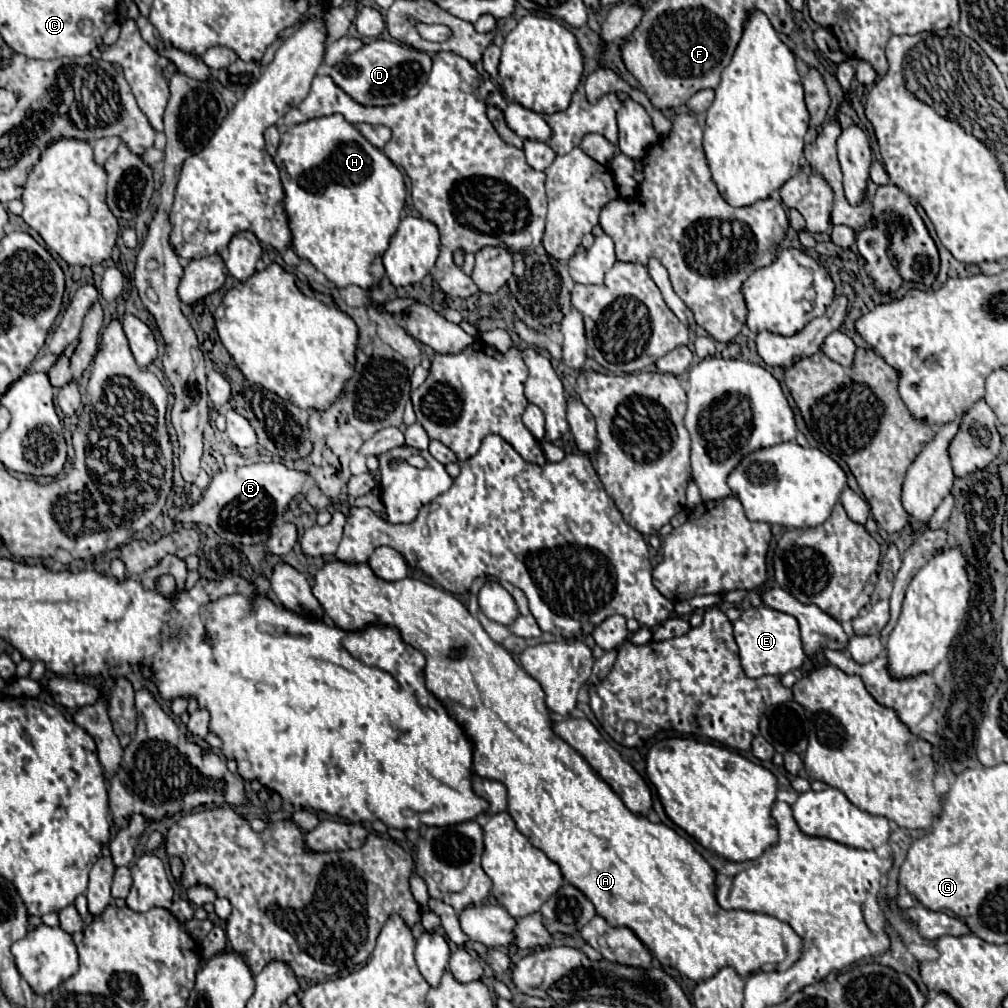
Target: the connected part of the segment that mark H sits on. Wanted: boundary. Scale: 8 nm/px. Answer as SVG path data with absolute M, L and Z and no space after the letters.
M330 114L312 118L302 124L290 126L280 140L274 164L280 170L284 186L284 210L288 214L288 226L292 234L292 248L300 258L310 260L336 288L356 284L364 290L372 290L386 276L382 254L390 246L390 238L396 234L400 212L404 210L404 178L390 158L372 146L354 124L346 122L342 114Z

